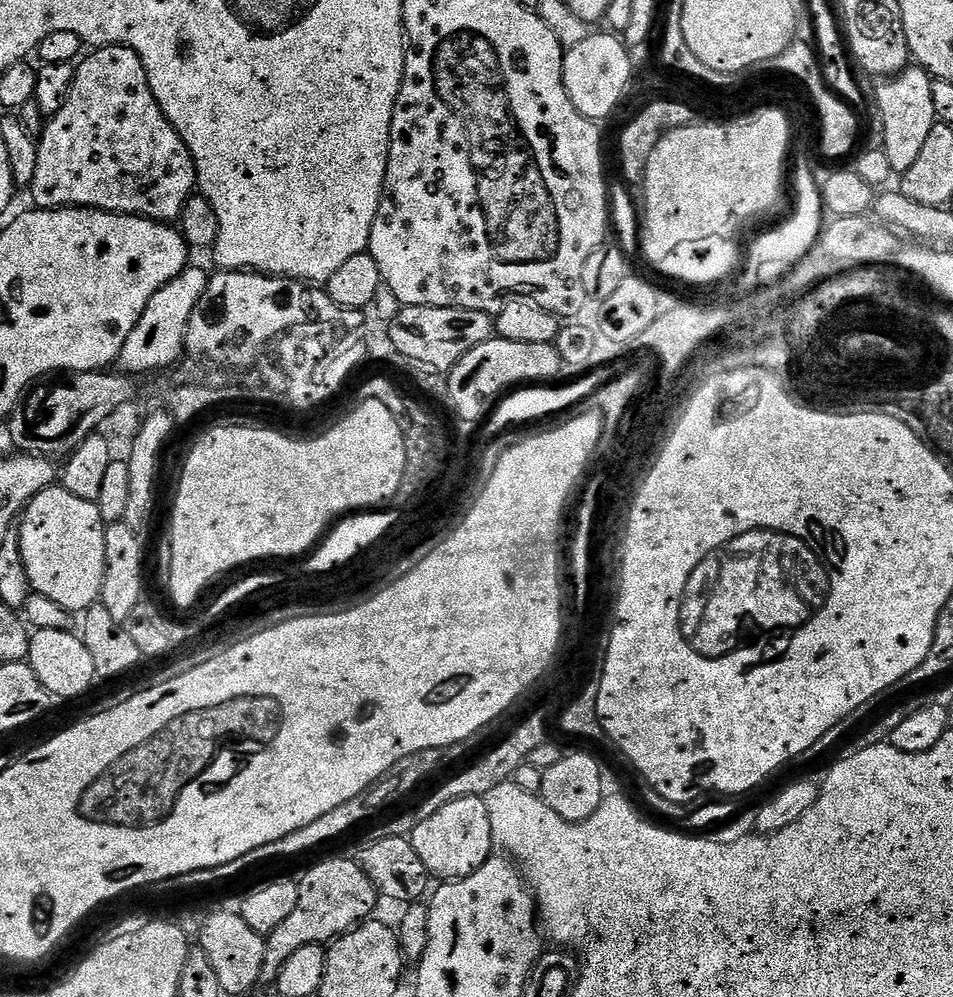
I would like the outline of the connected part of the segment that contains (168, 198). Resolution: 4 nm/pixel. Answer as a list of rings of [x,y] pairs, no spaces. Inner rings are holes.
[[[100,46],[83,57],[75,65],[76,73],[70,86],[70,94],[66,94],[66,102],[62,102],[62,110],[54,114],[44,125],[44,131],[38,137],[38,170],[34,174],[34,182],[30,185],[32,200],[37,209],[55,210],[57,208],[97,208],[103,212],[117,212],[123,216],[145,216],[147,220],[159,220],[161,222],[179,221],[186,202],[197,191],[196,167],[194,158],[182,142],[178,130],[162,114],[154,94],[150,90],[150,82],[146,78],[146,70],[142,66],[142,58],[129,48],[119,46]]]

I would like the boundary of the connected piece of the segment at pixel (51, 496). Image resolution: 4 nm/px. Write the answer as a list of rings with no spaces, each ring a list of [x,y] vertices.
[[[63,486],[42,490],[29,502],[18,524],[22,562],[26,562],[26,574],[32,583],[32,591],[58,602],[68,612],[82,614],[100,598],[104,571],[106,570],[105,522],[98,514],[95,502],[86,498],[74,498]]]

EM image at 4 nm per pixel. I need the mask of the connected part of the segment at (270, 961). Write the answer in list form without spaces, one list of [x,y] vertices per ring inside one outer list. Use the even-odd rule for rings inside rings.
[[[355,859],[324,860],[314,865],[304,877],[299,877],[298,883],[298,906],[294,906],[294,911],[283,920],[282,926],[278,926],[278,930],[264,941],[261,981],[275,981],[282,966],[286,966],[286,958],[291,958],[294,950],[302,950],[302,946],[311,944],[327,945],[375,913],[372,911],[378,901],[376,887]]]

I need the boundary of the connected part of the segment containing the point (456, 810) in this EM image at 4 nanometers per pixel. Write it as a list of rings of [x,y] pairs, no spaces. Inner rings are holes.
[[[482,796],[458,798],[442,806],[442,810],[430,814],[430,818],[411,829],[410,839],[414,850],[418,850],[418,858],[422,858],[422,866],[440,882],[461,880],[474,874],[494,854],[490,813]]]

